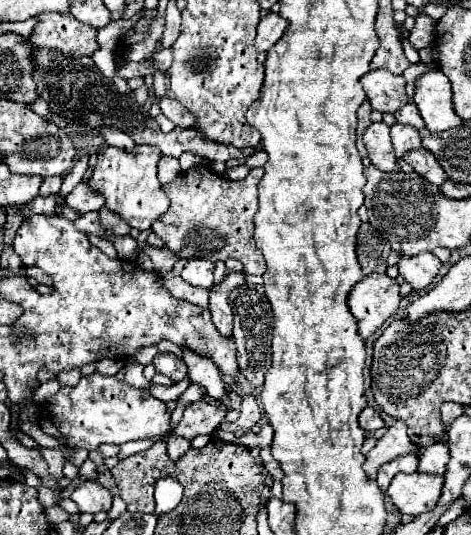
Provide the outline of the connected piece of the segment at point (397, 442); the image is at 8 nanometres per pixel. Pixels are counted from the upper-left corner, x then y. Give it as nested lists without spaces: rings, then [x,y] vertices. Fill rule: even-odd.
[[[395,421],[387,433],[377,441],[377,445],[367,453],[367,459],[363,463],[365,475],[375,481],[377,471],[383,463],[397,459],[397,455],[405,455],[405,451],[411,451],[415,445],[407,437],[407,427],[401,421]]]

